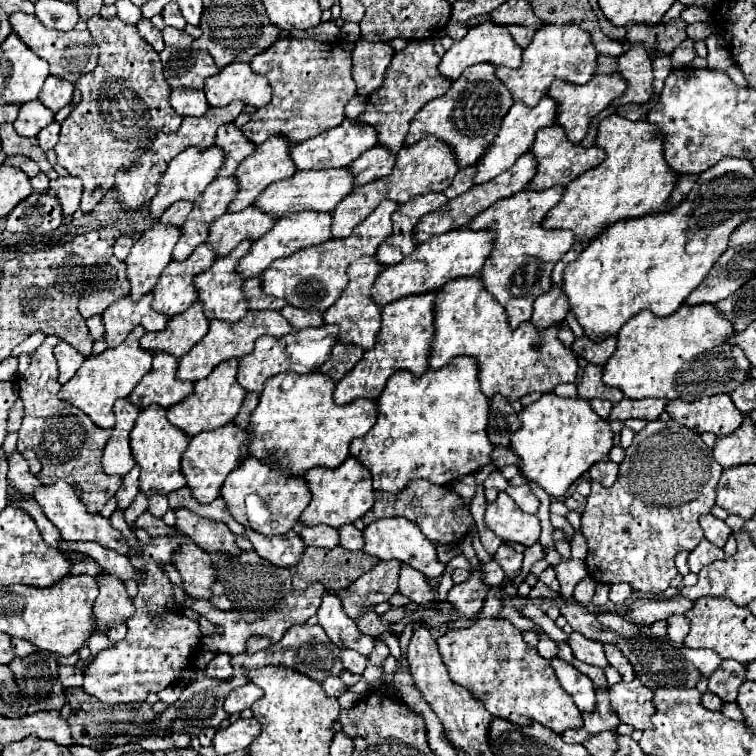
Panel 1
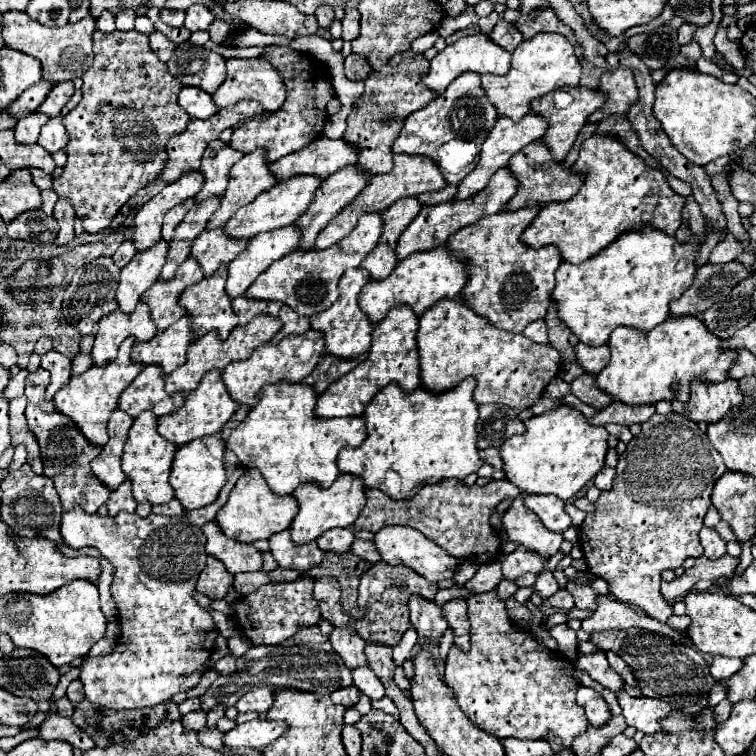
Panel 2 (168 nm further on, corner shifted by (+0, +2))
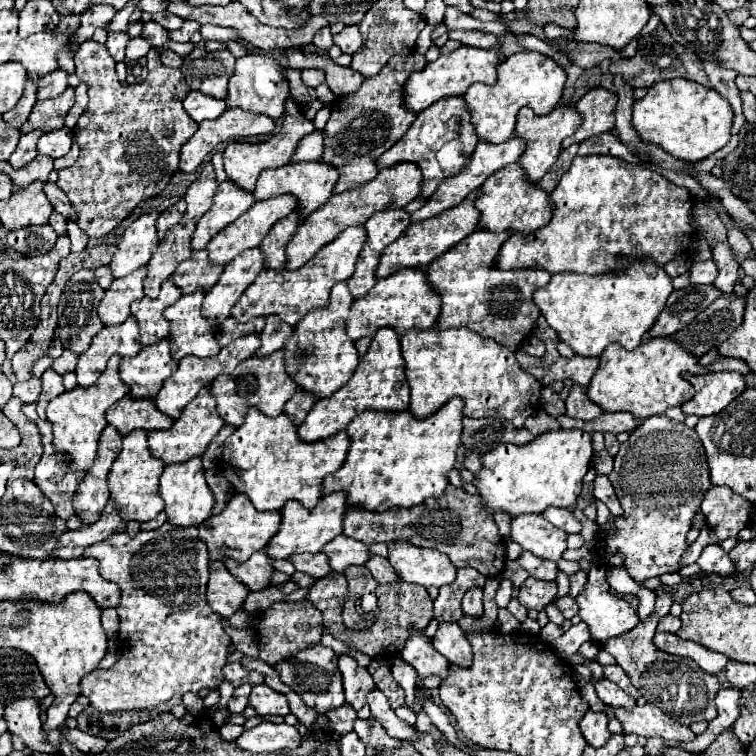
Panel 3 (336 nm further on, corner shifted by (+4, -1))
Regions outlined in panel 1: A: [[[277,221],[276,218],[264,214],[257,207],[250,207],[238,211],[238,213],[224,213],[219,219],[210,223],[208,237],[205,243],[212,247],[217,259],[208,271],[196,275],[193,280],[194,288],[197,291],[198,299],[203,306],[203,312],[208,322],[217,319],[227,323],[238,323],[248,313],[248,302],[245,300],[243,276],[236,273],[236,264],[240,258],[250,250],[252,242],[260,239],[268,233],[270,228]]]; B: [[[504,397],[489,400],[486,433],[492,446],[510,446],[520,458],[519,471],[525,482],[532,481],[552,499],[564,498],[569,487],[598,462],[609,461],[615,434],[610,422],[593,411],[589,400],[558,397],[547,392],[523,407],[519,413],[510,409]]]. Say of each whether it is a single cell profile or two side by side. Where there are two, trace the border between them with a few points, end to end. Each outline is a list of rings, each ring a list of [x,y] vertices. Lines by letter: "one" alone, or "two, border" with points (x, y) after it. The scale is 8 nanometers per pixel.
A: two, border (251, 242), (246, 239), (243, 240), (229, 253), (217, 258)
B: two, border (517, 413), (520, 425), (511, 434), (509, 445)

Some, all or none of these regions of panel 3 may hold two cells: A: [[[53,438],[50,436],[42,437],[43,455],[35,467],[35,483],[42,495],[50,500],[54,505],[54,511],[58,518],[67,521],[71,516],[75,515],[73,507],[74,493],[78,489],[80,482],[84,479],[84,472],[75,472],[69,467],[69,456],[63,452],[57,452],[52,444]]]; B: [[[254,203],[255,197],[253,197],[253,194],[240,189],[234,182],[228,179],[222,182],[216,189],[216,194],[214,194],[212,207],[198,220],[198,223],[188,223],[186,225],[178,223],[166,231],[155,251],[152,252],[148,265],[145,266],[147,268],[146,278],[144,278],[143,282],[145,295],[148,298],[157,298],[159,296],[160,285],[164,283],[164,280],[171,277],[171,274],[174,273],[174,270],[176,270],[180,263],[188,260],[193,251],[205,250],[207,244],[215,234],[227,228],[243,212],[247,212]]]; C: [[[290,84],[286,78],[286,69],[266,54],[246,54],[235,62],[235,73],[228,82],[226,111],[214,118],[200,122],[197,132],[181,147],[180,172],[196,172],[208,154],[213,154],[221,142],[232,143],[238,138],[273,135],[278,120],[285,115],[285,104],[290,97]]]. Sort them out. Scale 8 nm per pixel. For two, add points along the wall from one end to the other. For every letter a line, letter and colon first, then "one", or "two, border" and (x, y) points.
A: one
B: two, border (195, 223), (189, 241), (189, 247), (193, 250)
C: two, border (228, 107), (241, 107), (249, 111), (262, 113), (274, 120)

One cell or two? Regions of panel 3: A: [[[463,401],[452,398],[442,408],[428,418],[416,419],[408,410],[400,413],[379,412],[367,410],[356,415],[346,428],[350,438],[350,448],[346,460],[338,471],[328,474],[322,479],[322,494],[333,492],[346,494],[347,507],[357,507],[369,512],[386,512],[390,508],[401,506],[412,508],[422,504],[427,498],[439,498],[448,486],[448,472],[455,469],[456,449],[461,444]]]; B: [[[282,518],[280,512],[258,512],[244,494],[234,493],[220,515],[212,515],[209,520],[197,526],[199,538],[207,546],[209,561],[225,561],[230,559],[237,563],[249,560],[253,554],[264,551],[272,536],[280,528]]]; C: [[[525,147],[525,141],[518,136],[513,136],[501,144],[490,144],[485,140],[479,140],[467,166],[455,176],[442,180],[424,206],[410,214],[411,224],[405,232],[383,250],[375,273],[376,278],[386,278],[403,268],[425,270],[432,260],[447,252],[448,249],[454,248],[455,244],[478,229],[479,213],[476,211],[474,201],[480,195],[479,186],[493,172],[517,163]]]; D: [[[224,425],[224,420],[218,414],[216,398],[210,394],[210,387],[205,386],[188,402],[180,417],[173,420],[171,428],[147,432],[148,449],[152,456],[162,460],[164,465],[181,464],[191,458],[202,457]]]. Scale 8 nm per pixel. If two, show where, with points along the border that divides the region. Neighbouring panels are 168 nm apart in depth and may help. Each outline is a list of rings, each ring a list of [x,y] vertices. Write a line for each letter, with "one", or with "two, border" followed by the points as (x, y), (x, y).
A: one
B: one
C: two, border (478, 189), (473, 190), (455, 206), (449, 207), (436, 215), (411, 223)
D: one

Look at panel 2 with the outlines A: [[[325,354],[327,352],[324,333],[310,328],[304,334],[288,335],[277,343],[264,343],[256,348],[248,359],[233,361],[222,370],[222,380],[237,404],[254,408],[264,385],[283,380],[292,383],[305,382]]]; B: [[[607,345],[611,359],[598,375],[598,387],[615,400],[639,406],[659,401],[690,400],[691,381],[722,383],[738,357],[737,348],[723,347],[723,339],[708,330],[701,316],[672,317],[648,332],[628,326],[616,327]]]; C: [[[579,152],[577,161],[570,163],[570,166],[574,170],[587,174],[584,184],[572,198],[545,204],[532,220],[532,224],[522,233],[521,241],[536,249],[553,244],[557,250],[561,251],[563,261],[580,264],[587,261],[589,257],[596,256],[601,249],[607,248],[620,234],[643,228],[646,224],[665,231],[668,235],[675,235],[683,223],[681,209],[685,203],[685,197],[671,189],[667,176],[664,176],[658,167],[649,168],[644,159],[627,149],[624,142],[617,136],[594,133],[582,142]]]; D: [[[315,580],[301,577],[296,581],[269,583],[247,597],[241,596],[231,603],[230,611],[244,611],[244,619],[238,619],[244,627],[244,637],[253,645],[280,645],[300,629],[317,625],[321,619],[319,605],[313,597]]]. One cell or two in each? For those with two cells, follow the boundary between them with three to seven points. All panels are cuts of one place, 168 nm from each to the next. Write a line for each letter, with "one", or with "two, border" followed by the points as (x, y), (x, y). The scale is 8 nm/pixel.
A: one
B: one
C: one
D: one

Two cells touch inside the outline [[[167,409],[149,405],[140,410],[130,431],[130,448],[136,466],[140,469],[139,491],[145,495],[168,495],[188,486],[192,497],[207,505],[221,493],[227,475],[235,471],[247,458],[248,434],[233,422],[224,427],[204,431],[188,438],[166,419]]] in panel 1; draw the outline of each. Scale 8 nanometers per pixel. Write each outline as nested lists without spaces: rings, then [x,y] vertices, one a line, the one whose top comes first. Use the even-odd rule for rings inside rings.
[[[149,405],[140,410],[135,425],[130,431],[130,448],[136,466],[140,469],[139,491],[145,495],[168,495],[185,487],[184,475],[180,472],[181,457],[188,447],[189,438],[181,434],[166,419],[167,409]]]
[[[233,422],[189,438],[188,447],[181,457],[180,472],[184,475],[185,486],[188,486],[192,497],[200,505],[207,505],[220,495],[227,475],[235,471],[236,467],[247,458],[247,445],[246,430],[240,429]]]

